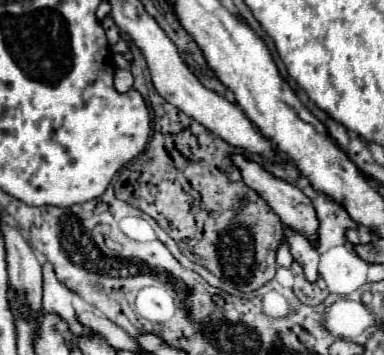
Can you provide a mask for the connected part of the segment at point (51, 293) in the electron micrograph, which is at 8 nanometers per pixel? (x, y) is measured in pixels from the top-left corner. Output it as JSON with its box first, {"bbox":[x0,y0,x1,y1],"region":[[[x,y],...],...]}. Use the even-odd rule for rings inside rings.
{"bbox":[42,264,82,332],"region":[[[44,264],[44,296],[42,296],[42,310],[44,314],[60,314],[72,328],[72,332],[82,332],[82,324],[76,322],[74,308],[72,308],[72,292],[56,280],[52,274],[52,266]]]}

